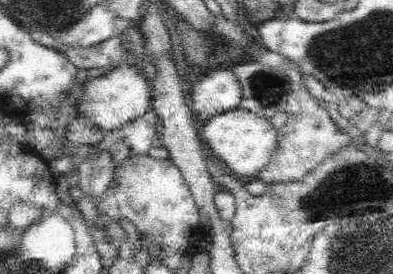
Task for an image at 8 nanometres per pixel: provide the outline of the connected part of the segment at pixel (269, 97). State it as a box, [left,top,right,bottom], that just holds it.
[231,58,291,119]

